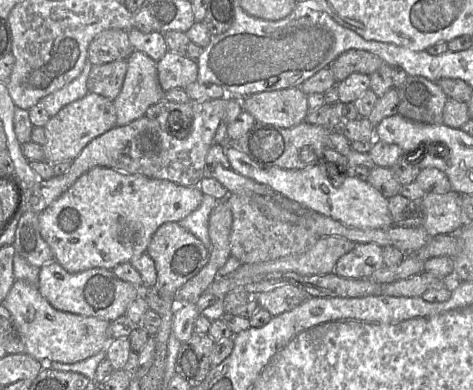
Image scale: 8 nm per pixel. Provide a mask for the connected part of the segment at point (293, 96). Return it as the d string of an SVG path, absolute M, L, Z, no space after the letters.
M299 87L256 93L241 100L243 110L250 113L257 123L280 128L300 124L309 112L307 95Z

